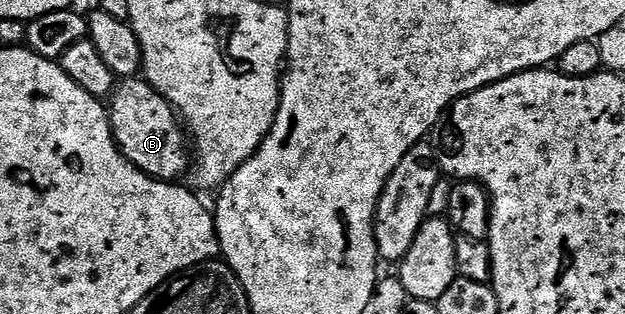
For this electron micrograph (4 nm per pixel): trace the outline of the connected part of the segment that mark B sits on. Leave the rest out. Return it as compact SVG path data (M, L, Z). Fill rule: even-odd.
M144 78L121 79L116 84L115 90L108 104L109 124L113 130L113 139L117 147L143 173L147 173L153 179L166 181L180 180L180 175L190 170L191 167L191 143L187 138L186 128L179 118L175 108L152 87Z

